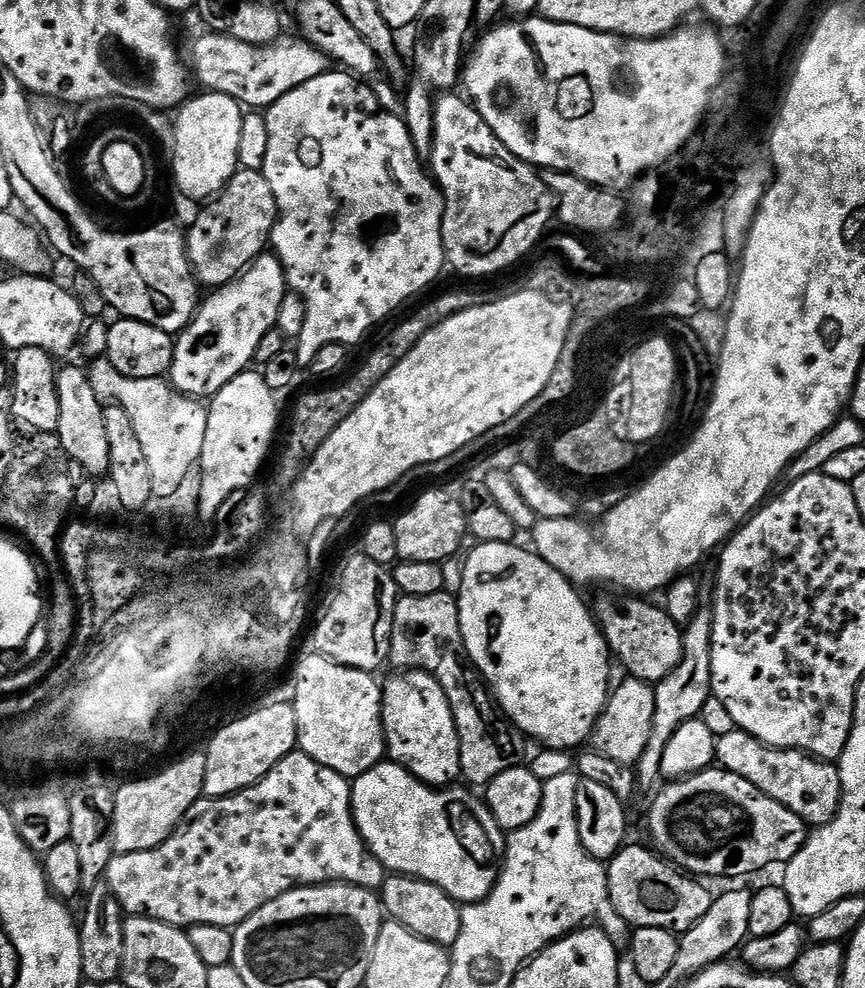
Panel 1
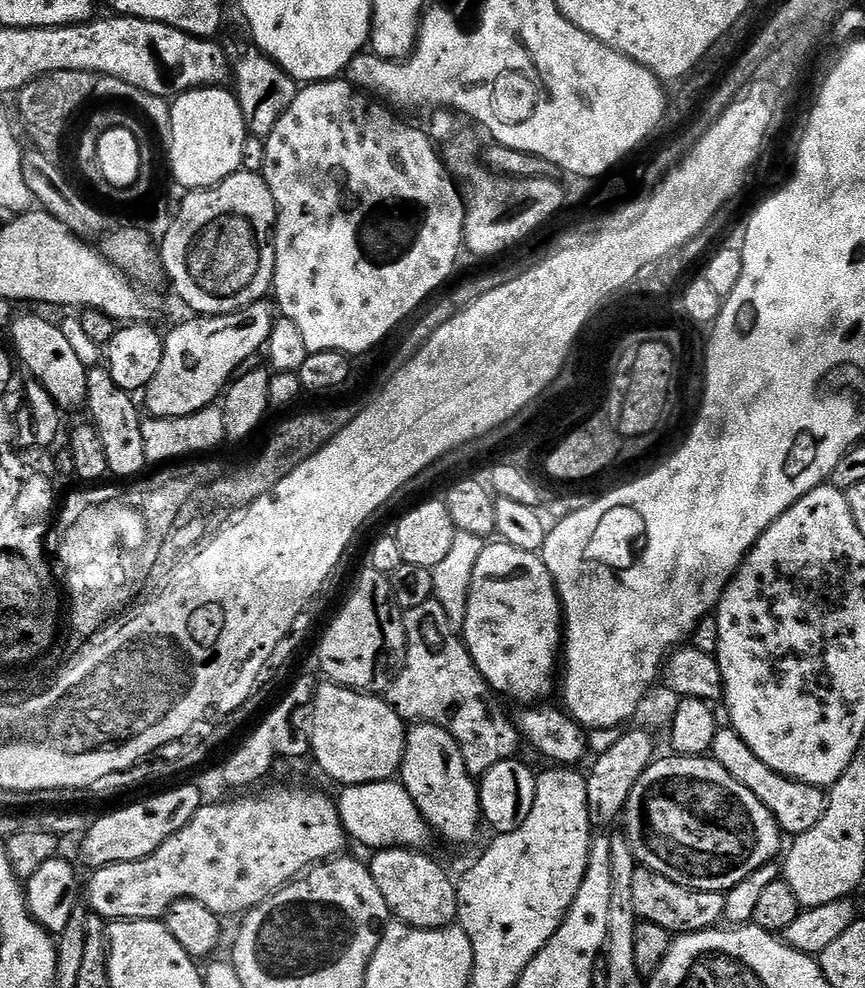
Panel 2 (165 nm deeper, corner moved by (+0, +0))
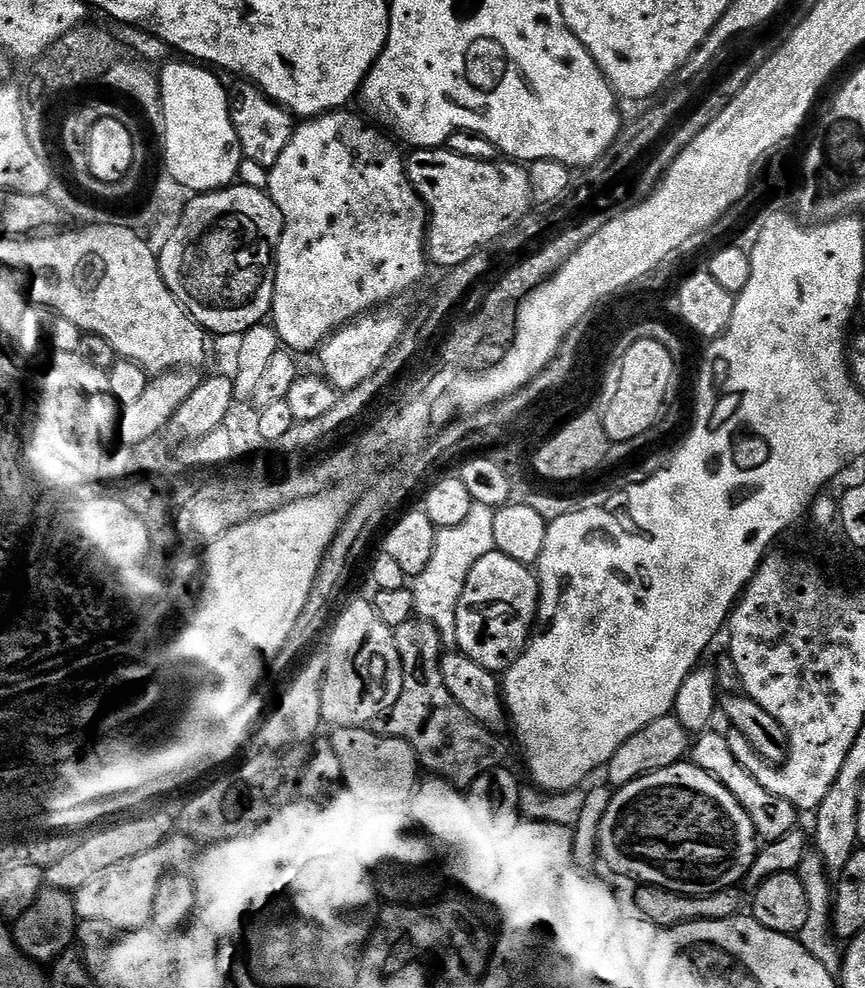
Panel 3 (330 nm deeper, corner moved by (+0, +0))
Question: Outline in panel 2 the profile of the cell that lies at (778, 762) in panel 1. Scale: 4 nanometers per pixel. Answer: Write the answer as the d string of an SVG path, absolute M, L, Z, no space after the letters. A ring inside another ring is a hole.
M732 727L717 731L710 756L711 759L718 761L735 780L742 782L742 786L746 786L746 790L750 790L750 794L754 794L754 798L758 798L758 802L766 806L766 810L770 810L781 833L788 835L789 832L789 837L792 838L801 836L824 817L826 796L821 789L791 780L788 776L770 770L770 766L766 766L766 762L762 762L754 755L750 746L742 742L742 738Z

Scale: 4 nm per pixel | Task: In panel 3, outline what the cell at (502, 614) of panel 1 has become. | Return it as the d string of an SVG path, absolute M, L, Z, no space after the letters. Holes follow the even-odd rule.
M501 552L486 554L486 558L482 558L474 570L470 570L470 578L466 578L466 590L462 594L462 602L458 602L455 647L488 672L503 673L524 653L538 620L539 606L540 582L529 565Z

